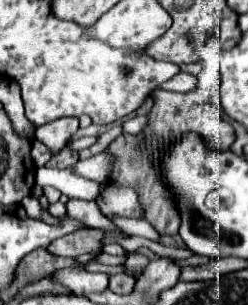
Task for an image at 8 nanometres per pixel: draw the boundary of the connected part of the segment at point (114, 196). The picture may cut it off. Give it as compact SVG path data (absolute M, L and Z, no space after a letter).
M104 187L102 195L98 197L98 205L106 217L110 215L124 215L124 217L140 217L140 203L138 195L126 187Z

